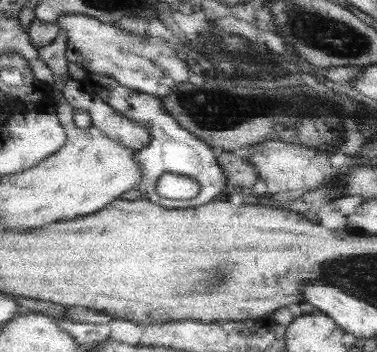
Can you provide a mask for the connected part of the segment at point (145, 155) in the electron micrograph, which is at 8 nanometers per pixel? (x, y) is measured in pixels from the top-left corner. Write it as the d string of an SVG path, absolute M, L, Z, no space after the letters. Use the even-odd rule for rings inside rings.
M95 74L90 79L97 95L105 103L111 105L119 113L130 117L130 119L134 119L134 123L146 127L151 132L152 140L149 147L136 150L136 160L139 163L141 172L143 172L143 181L141 181L138 190L144 199L167 209L185 209L209 204L218 197L222 197L222 193L225 191L225 187L227 187L227 176L223 174L223 167L219 165L219 151L214 149L206 141L203 141L202 138L191 133L191 131L181 127L177 123L177 119L173 119L169 115L169 112L165 111L163 101L161 101L160 97L157 97L155 94L131 89L126 85L120 84L114 77ZM165 173L171 173L176 176L183 175L195 179L201 187L201 193L195 199L189 201L169 200L159 196L158 183Z

